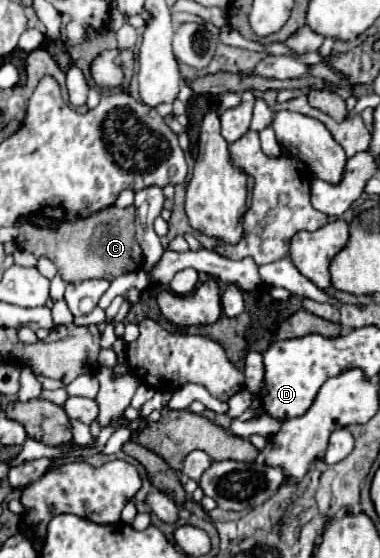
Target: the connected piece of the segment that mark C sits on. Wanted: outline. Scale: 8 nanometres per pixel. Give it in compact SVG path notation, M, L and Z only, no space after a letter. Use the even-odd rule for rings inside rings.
M108 206L90 216L80 216L76 220L62 222L60 228L36 228L30 224L22 224L18 228L16 244L22 250L32 252L36 258L50 258L60 276L70 284L80 284L90 278L116 278L120 274L128 274L142 266L142 250L136 242L134 228L136 210L134 206L116 208Z

